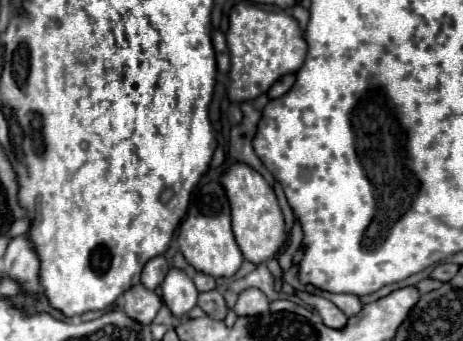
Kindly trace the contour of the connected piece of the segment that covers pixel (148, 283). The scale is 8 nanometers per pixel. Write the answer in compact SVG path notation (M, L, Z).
M158 255L158 257L150 259L144 265L144 269L142 269L142 285L146 289L152 289L154 291L156 287L162 285L166 273L168 273L168 263L166 263L166 259L162 255Z

